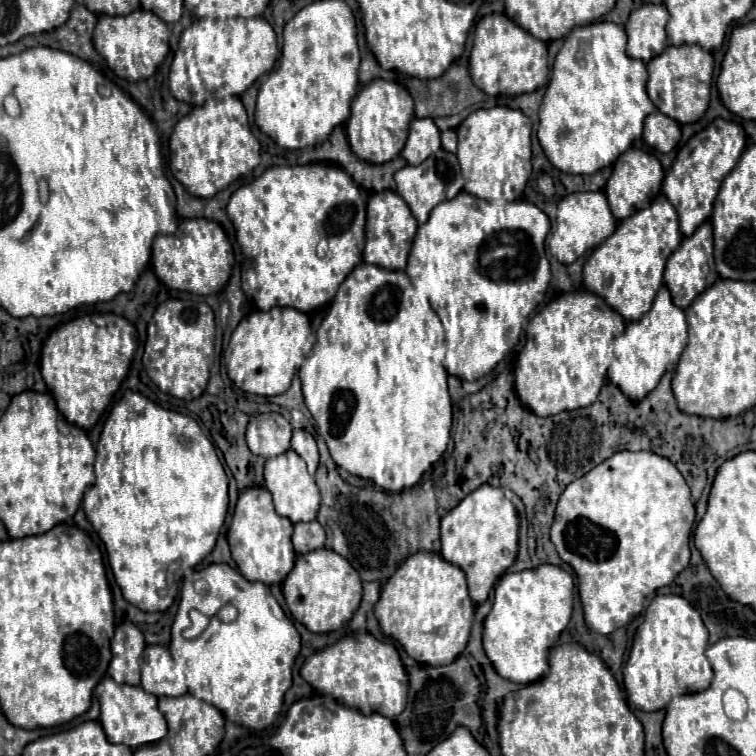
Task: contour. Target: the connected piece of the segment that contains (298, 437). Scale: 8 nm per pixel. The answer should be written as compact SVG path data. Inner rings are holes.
M297 430L297 432L293 432L291 448L305 460L307 470L313 476L317 466L319 466L319 450L317 450L315 438L309 432L305 432L305 430Z

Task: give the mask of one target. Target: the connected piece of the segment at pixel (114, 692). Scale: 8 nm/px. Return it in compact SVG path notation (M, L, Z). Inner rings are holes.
M105 676L95 688L95 696L101 706L101 726L111 744L125 744L131 750L137 750L139 746L157 742L167 734L167 722L157 708L157 698L143 692L141 686L117 684Z

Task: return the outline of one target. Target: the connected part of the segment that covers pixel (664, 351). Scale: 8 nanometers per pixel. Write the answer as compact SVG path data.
M663 286L651 310L637 322L627 324L625 332L613 339L611 364L607 371L607 382L615 384L629 400L643 400L661 380L669 366L677 366L681 352L687 346L687 320L685 312L677 308L671 300L671 294Z

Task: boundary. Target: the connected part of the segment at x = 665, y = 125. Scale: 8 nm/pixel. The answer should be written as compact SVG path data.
M653 112L651 116L647 116L643 130L643 140L647 146L667 154L677 146L679 138L681 138L681 126L675 120L663 116L661 112Z

